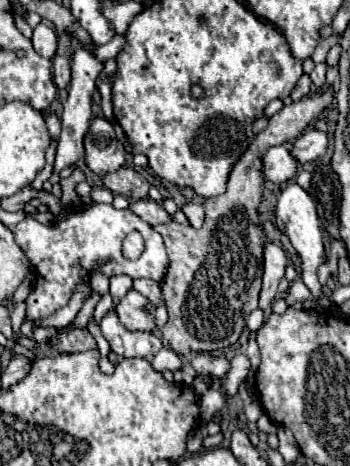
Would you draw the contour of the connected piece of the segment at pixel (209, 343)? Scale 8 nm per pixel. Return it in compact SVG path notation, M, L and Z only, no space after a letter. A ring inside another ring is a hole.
M330 86L276 112L270 118L268 128L254 138L250 148L236 162L228 178L228 190L216 198L206 199L205 221L200 230L178 222L156 226L170 256L170 266L162 280L164 306L168 308L168 322L162 326L162 338L176 354L212 352L226 348L240 338L248 314L258 308L264 270L262 252L266 238L258 220L258 206L266 182L262 174L264 150L268 150L268 146L294 142L316 116L332 106L332 102L334 88Z

